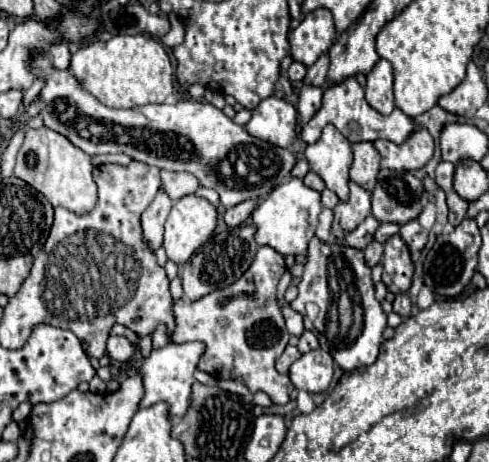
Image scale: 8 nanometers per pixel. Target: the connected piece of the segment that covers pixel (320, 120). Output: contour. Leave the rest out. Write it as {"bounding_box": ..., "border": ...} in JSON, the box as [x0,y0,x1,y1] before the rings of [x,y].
{"bounding_box":[301,77,415,145],"border":[[[349,77],[347,81],[339,83],[339,85],[331,85],[331,87],[325,87],[325,95],[323,95],[323,105],[321,109],[317,111],[317,115],[307,123],[303,125],[303,131],[301,131],[301,139],[305,143],[315,143],[319,137],[321,137],[321,131],[325,129],[325,125],[335,125],[347,139],[349,143],[361,143],[361,141],[377,141],[377,139],[387,139],[391,143],[397,143],[401,145],[413,131],[415,131],[415,121],[411,117],[407,117],[401,109],[393,109],[391,115],[381,115],[377,113],[367,101],[365,101],[365,95],[363,95],[363,87],[355,81],[355,77]]]}

